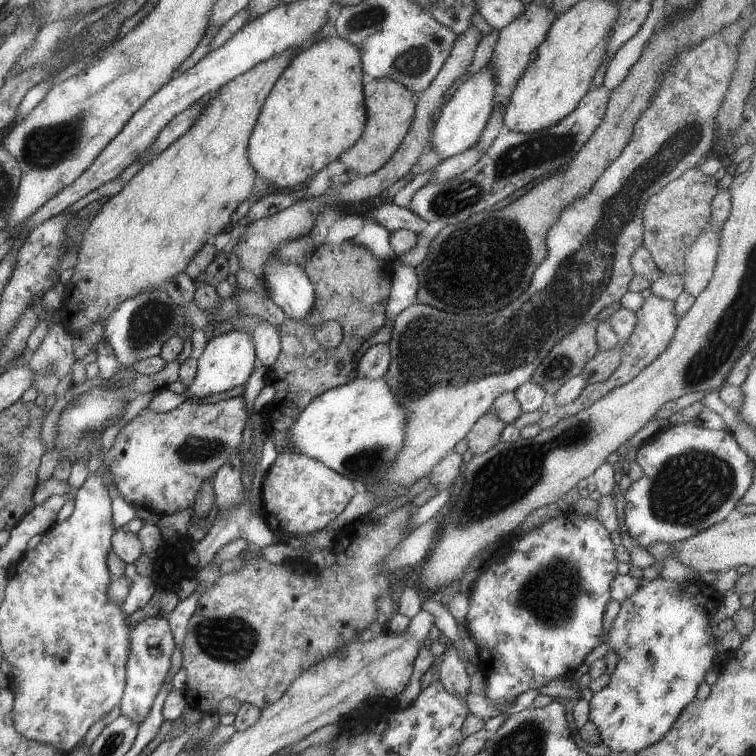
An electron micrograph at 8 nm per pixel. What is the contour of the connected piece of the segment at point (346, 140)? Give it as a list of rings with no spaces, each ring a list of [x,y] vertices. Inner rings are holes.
[[[325,33],[323,36],[306,50],[302,50],[299,54],[294,56],[292,62],[284,69],[284,72],[278,77],[274,83],[270,94],[265,98],[261,113],[254,125],[252,134],[249,138],[249,145],[247,148],[248,158],[254,170],[270,184],[274,184],[276,188],[294,188],[306,180],[310,181],[318,172],[320,172],[327,164],[334,162],[339,156],[349,149],[353,144],[358,142],[358,139],[364,132],[367,121],[367,110],[365,107],[365,94],[363,86],[367,80],[363,72],[363,62],[360,56],[360,51],[354,47],[350,42],[341,39],[333,33]]]

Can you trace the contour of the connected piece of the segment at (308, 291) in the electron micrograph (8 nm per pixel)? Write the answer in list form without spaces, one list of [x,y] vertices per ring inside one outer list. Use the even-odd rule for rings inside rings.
[[[271,261],[265,269],[267,292],[288,319],[305,319],[313,309],[315,290],[304,267],[289,261]]]

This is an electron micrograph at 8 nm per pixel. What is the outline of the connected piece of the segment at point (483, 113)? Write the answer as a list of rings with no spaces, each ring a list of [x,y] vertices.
[[[482,67],[463,80],[450,100],[443,104],[438,120],[433,128],[431,141],[433,148],[440,154],[442,160],[449,159],[479,142],[482,131],[494,108],[495,74],[488,68]]]

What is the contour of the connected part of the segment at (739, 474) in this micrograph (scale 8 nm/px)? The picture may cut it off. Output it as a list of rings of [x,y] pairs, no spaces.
[[[694,420],[681,424],[674,424],[673,426],[670,425],[667,429],[662,429],[654,435],[653,439],[650,439],[647,444],[642,445],[637,450],[635,458],[636,462],[642,467],[644,476],[632,482],[626,494],[622,496],[624,507],[622,508],[623,514],[621,515],[621,520],[627,526],[627,531],[631,538],[636,540],[636,542],[645,549],[649,544],[654,544],[654,542],[666,542],[666,544],[671,545],[679,543],[680,541],[686,540],[687,538],[710,528],[716,523],[722,522],[726,517],[734,515],[736,513],[736,508],[739,505],[738,501],[752,484],[752,476],[754,476],[754,462],[749,458],[746,452],[740,448],[730,430],[727,428],[707,429],[697,425]]]

